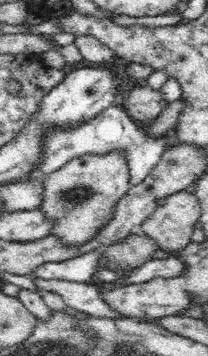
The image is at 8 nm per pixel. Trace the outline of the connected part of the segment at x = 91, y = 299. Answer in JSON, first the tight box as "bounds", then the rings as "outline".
{"bounds":[35,279,130,321],"outline":[[[36,279],[35,283],[43,292],[48,290],[57,292],[64,299],[66,305],[92,317],[112,318],[116,321],[124,318],[130,319],[130,317],[126,317],[126,315],[111,308],[94,286],[63,280]]]}

